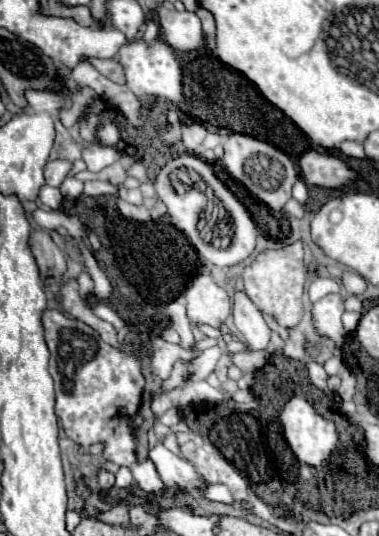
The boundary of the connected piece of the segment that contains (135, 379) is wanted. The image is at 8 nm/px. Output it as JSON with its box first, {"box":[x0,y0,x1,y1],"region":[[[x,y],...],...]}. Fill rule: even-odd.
{"box":[41,309,165,497],"region":[[[45,309],[41,323],[45,329],[45,343],[51,351],[49,373],[55,381],[55,415],[59,417],[65,435],[81,447],[103,443],[103,457],[107,461],[119,467],[129,467],[143,493],[163,497],[165,483],[159,479],[151,459],[137,459],[135,417],[145,385],[141,361],[111,347],[109,343],[103,343],[93,327],[87,327],[79,319],[71,319],[59,309]]]}

